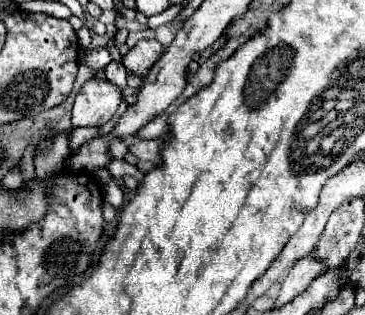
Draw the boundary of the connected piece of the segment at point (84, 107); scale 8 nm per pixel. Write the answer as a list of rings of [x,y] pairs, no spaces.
[[[89,79],[87,83],[83,83],[79,95],[75,97],[71,119],[73,127],[107,123],[117,113],[117,105],[121,103],[121,99],[123,93],[121,89],[113,87],[113,83]]]

